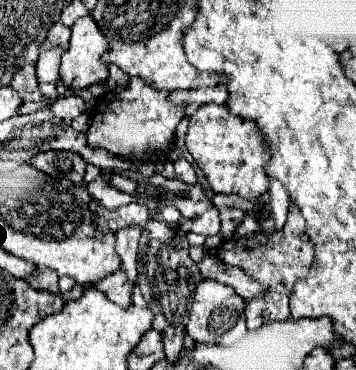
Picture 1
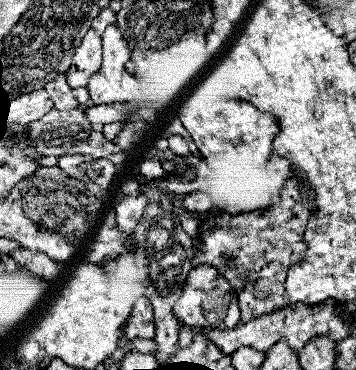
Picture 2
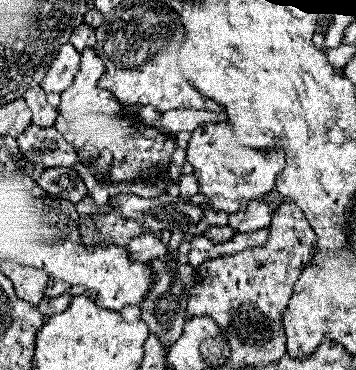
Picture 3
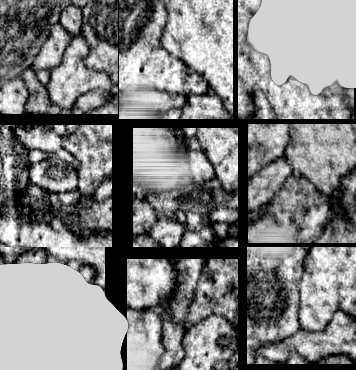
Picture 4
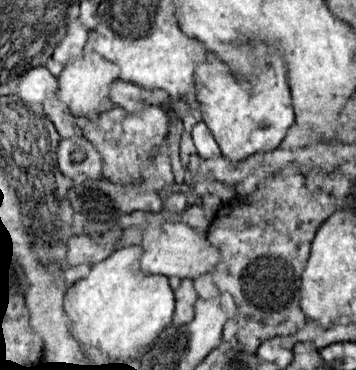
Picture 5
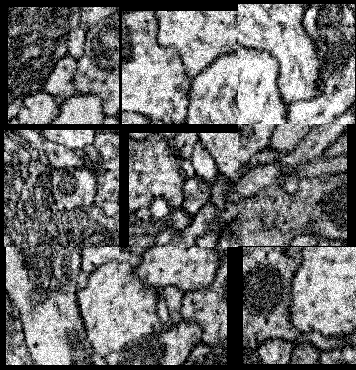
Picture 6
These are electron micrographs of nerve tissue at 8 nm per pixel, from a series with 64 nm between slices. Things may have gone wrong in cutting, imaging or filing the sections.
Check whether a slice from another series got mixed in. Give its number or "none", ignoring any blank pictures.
none

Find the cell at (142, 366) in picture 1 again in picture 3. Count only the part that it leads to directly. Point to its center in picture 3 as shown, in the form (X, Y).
(153, 369)

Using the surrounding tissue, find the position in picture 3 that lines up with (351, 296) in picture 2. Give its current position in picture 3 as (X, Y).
(346, 339)

